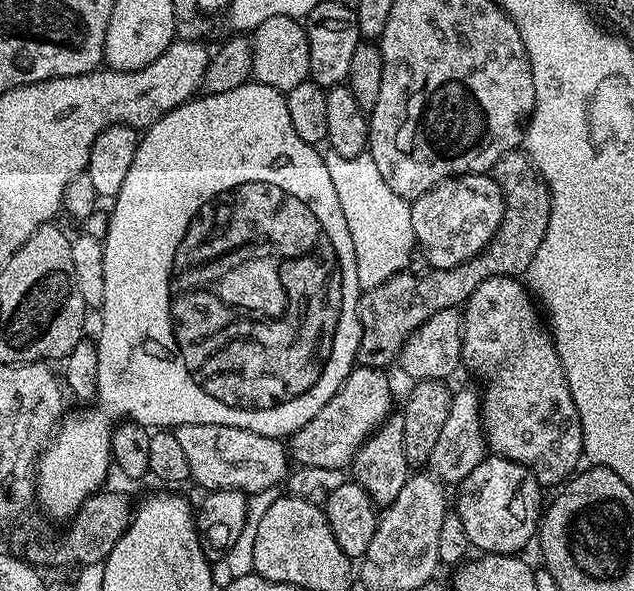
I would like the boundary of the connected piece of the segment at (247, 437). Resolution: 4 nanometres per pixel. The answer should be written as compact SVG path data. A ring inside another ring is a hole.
M185 424L174 427L173 433L185 451L190 481L204 486L204 491L241 490L254 496L280 485L289 474L289 450L280 439L221 424Z

